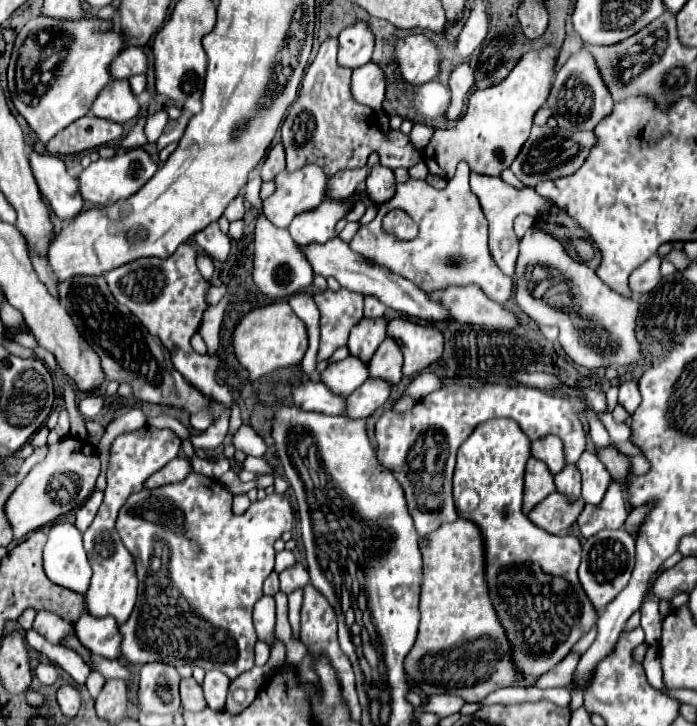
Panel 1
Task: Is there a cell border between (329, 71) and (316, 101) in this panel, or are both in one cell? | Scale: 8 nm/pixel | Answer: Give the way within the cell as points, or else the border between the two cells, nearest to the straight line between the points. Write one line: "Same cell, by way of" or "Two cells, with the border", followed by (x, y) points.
Same cell, by way of (324, 87)

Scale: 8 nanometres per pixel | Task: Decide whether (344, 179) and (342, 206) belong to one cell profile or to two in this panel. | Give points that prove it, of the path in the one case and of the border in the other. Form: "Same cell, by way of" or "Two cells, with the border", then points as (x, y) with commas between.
Two cells, with the border (328, 197), (334, 199), (345, 199), (351, 197), (351, 194), (356, 193), (356, 191), (362, 187)

